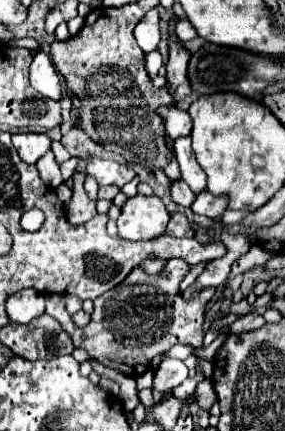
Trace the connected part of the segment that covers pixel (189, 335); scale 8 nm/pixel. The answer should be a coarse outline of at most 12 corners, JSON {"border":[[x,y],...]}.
{"border":[[184,259],[134,267],[76,327],[62,295],[46,313],[74,347],[140,377],[176,343],[202,347],[206,303],[184,299]]}

